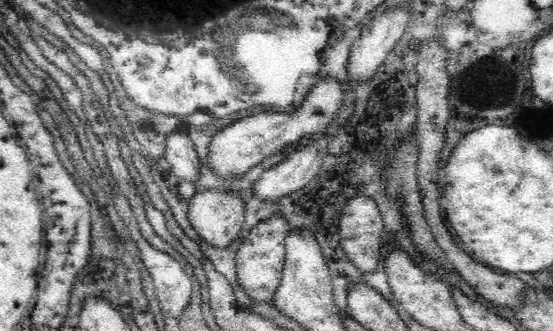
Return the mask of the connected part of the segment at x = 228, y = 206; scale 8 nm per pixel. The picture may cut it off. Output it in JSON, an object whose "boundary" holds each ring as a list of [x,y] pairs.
{"boundary":[[[205,190],[190,198],[187,218],[192,229],[213,248],[227,248],[239,234],[245,222],[245,203],[236,192],[230,190]]]}

